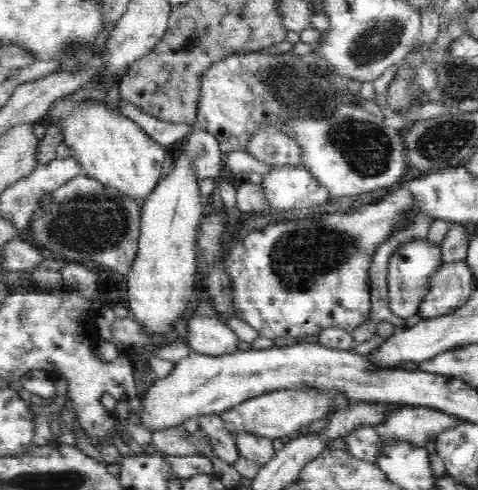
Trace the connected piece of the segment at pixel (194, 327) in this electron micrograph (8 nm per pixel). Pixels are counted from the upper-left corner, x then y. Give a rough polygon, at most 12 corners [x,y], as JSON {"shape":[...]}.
{"shape":[[217,316],[187,318],[184,337],[194,352],[229,355],[239,337]]}

